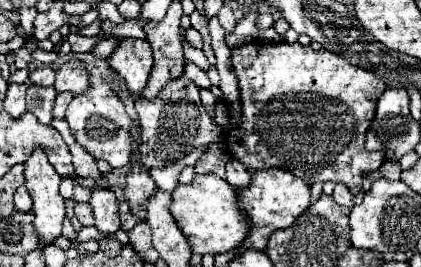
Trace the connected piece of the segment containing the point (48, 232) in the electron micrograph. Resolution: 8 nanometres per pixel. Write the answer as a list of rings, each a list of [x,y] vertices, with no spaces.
[[[35,150],[25,162],[25,180],[33,198],[33,232],[41,244],[53,244],[61,236],[65,200],[59,194],[61,176],[53,170],[43,150]]]

